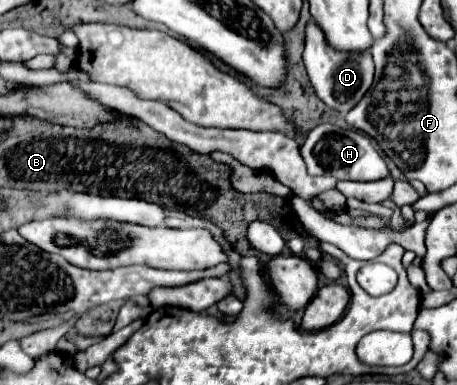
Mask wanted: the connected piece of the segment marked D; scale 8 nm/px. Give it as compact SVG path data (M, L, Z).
M311 20L307 24L307 38L305 38L305 52L303 52L303 60L305 60L305 68L309 72L311 84L317 92L317 96L321 96L321 100L341 112L347 114L353 106L357 106L357 102L365 96L365 92L369 90L371 82L373 82L373 60L371 54L345 54L345 52L337 52L333 50L327 42L323 32L319 30L319 26Z

